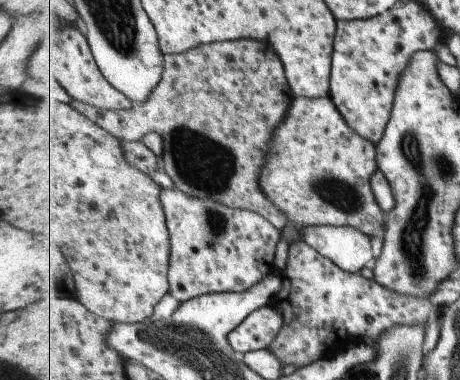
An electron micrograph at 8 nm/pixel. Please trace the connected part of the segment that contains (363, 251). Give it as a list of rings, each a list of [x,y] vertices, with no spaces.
[[[309,225],[302,227],[300,238],[302,240],[299,241],[305,241],[323,256],[331,259],[339,268],[350,273],[359,273],[359,270],[361,270],[363,274],[367,274],[367,278],[374,278],[374,267],[367,266],[375,258],[373,256],[373,248],[371,248],[371,237],[361,229],[349,225]]]

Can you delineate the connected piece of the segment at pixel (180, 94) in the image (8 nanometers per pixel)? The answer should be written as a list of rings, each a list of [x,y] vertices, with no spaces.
[[[249,39],[215,41],[178,55],[166,55],[162,81],[150,100],[129,110],[106,111],[73,99],[70,104],[81,114],[114,134],[120,141],[142,141],[165,160],[164,171],[181,193],[210,199],[234,209],[255,211],[284,230],[289,222],[260,187],[262,166],[270,153],[270,142],[278,124],[286,119],[295,98],[286,67],[267,43]]]

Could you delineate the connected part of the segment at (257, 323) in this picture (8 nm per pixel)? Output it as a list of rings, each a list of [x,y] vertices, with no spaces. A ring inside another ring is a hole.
[[[275,302],[262,306],[230,334],[231,346],[244,354],[267,349],[275,342],[283,325],[283,313]]]

